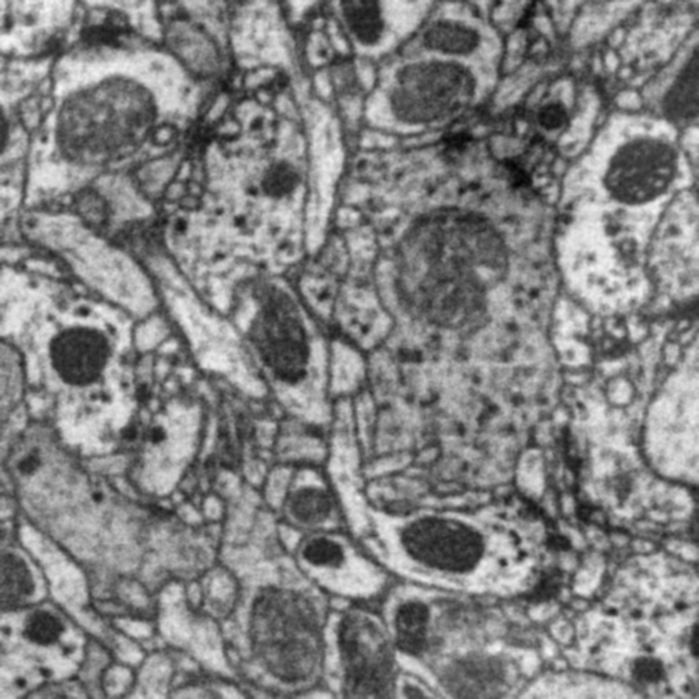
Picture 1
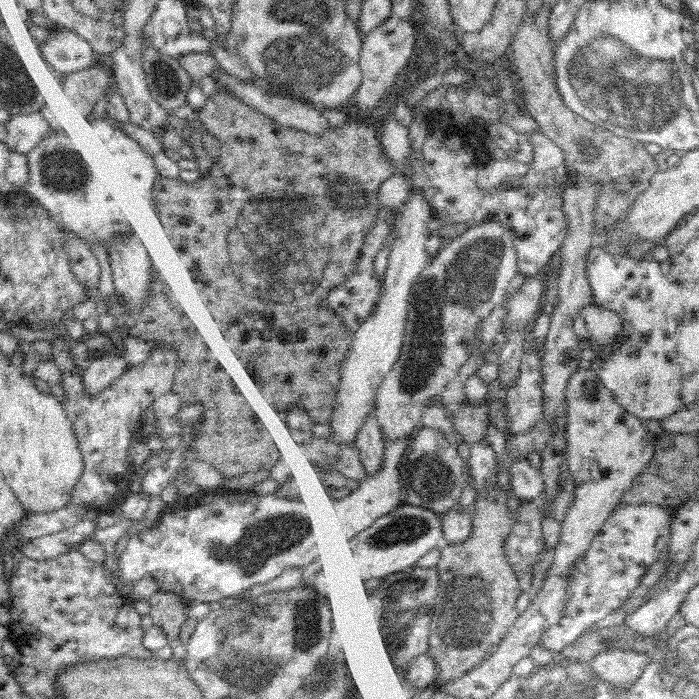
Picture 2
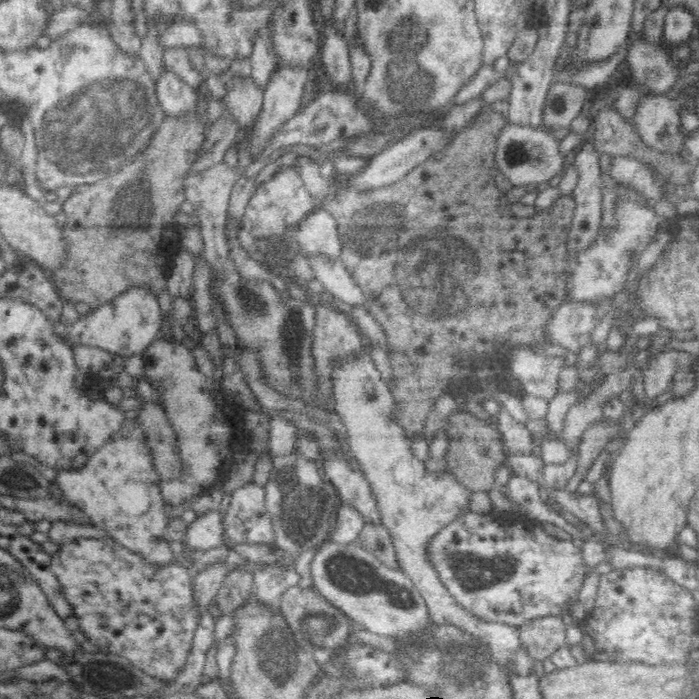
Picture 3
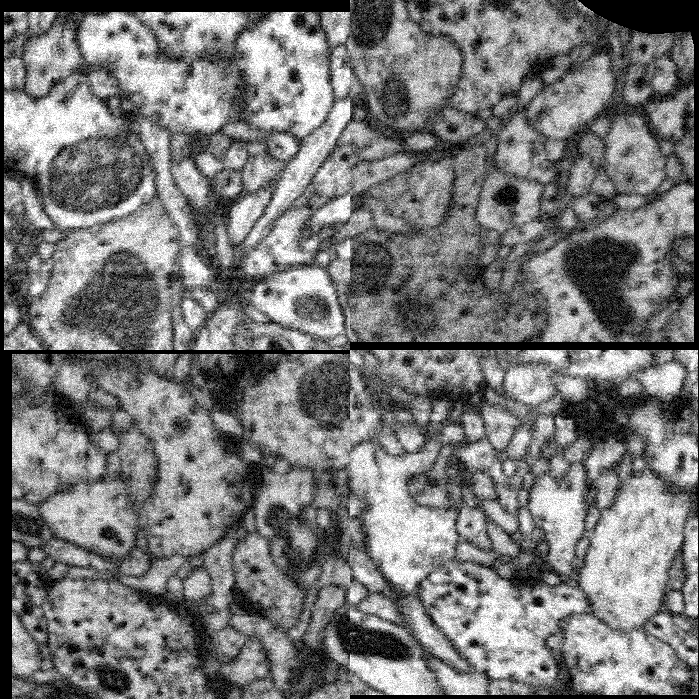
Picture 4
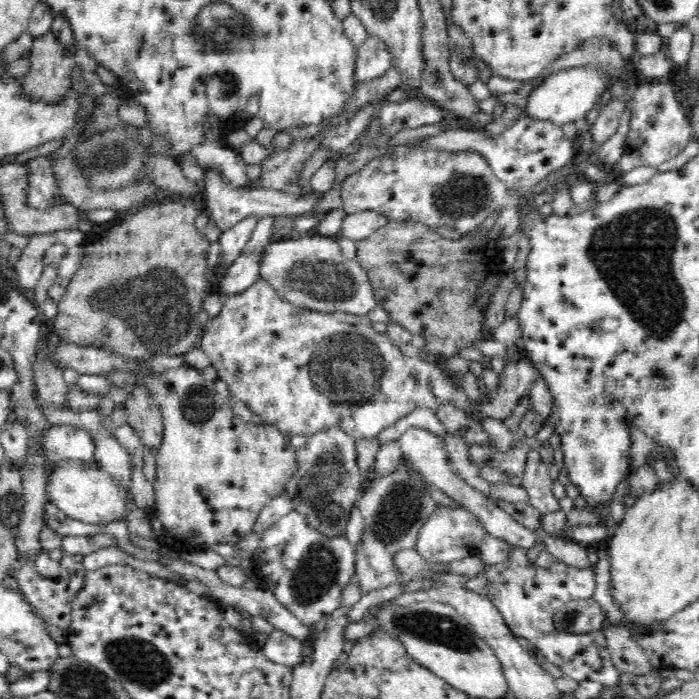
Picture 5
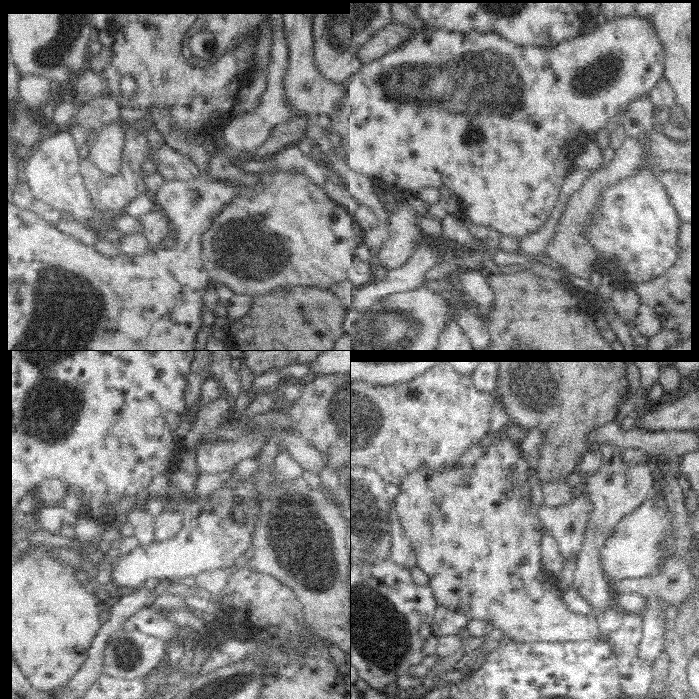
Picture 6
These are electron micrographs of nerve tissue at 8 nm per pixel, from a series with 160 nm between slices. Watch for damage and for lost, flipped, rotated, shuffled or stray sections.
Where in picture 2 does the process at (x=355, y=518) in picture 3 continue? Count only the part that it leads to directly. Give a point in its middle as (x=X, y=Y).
(x=369, y=444)

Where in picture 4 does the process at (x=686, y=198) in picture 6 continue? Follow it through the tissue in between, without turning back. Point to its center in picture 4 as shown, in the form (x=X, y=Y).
(x=92, y=170)

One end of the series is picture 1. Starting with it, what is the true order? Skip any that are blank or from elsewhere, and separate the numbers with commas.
1, 2, 3, 4, 5, 6

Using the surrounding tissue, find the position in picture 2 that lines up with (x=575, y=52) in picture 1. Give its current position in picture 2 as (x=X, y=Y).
(x=147, y=28)

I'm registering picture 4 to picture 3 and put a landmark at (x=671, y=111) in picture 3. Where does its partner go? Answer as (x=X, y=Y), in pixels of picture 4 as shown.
(x=661, y=150)

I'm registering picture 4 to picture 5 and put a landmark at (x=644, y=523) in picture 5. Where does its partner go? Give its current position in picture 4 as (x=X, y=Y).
(x=608, y=560)

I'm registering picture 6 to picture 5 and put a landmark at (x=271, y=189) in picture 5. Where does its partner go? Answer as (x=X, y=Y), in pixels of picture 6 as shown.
(x=424, y=231)

